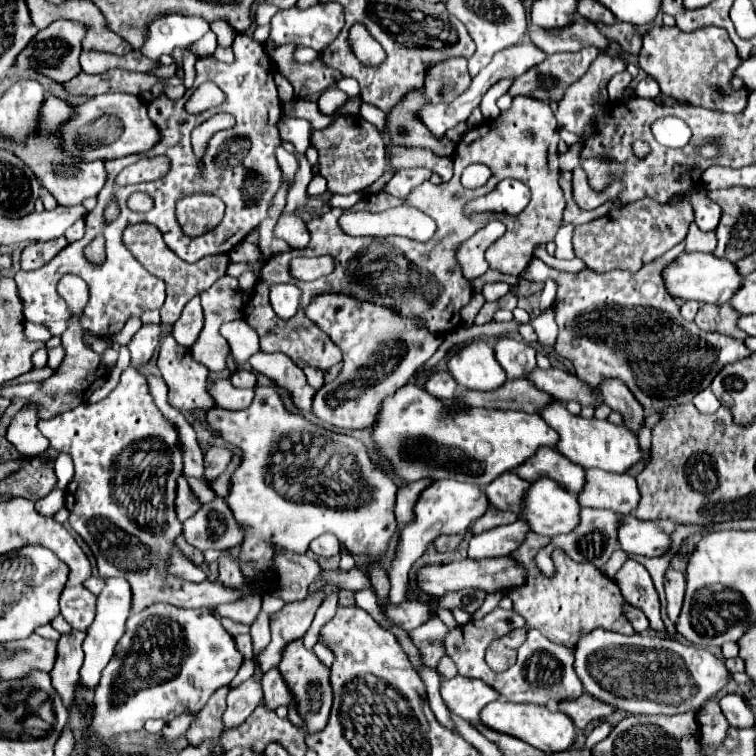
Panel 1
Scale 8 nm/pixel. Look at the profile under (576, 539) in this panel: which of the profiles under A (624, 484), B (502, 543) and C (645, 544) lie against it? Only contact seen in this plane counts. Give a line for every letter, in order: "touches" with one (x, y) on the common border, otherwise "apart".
A: touches (601, 508)
B: apart
C: touches (616, 532)

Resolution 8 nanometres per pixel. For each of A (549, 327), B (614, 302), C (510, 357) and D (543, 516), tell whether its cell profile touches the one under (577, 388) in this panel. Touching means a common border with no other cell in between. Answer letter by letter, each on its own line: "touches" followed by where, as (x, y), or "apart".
A: apart
B: touches (584, 383)
C: touches (530, 372)
D: apart

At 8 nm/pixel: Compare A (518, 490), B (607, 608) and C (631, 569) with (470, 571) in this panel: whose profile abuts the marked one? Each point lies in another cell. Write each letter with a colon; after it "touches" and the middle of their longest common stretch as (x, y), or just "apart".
A: apart
B: touches (522, 567)
C: apart

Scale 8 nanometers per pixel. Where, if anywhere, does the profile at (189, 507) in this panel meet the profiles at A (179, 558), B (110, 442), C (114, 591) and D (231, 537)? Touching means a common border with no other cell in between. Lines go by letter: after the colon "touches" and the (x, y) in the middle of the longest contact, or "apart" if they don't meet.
A: apart
B: touches (174, 502)
C: apart
D: touches (192, 514)

